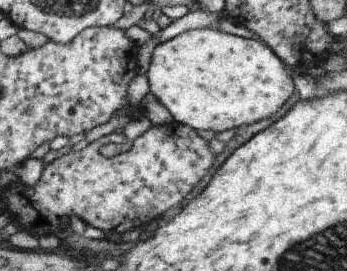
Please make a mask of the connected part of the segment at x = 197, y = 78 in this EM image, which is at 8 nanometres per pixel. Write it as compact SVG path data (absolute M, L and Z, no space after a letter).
M199 28L155 47L147 73L151 92L169 108L175 121L216 134L276 113L294 90L288 70L262 41Z

